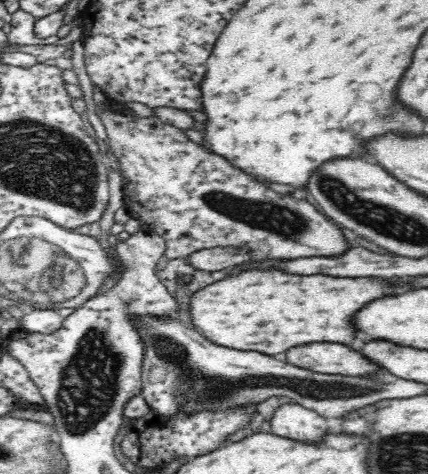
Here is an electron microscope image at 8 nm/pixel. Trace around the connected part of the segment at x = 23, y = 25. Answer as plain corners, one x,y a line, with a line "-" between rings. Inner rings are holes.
18,10
12,14
12,32
8,34
8,48
34,48
34,46
54,46
60,42
58,36
50,36
50,38
36,38
34,36
34,24
38,20
32,18
28,12

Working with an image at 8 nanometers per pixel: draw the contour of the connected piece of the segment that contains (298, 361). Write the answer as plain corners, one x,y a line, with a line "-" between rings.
308,344
296,346
284,352
288,364
318,372
318,374
332,374
332,376
368,376
374,374
374,368
366,364
358,356
356,350
350,350
342,344

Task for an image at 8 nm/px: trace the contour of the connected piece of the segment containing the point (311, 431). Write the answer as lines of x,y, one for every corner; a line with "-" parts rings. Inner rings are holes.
284,404
274,410
270,418
272,434
300,440
300,442
318,442
324,432
328,432
326,420
302,404

